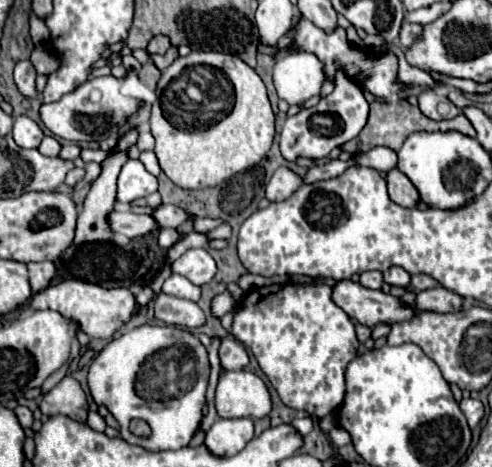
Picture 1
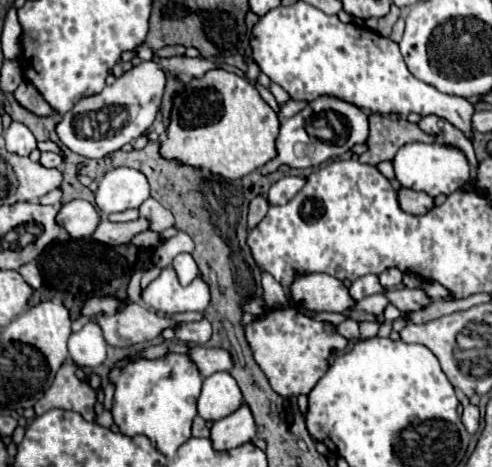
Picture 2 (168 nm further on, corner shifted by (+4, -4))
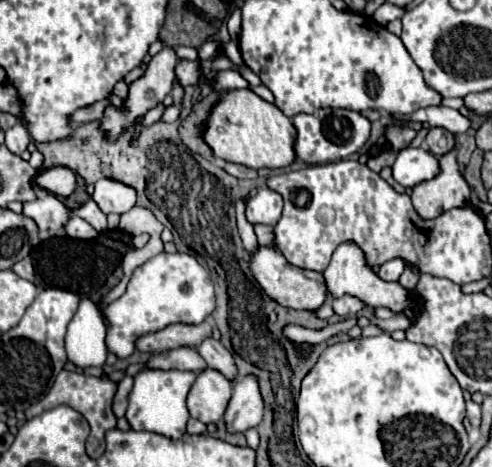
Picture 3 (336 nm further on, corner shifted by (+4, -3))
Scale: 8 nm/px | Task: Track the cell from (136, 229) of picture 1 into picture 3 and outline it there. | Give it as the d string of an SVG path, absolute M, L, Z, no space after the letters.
M46 195L24 203L24 215L32 217L38 223L42 235L60 235L70 221L70 209L56 195Z

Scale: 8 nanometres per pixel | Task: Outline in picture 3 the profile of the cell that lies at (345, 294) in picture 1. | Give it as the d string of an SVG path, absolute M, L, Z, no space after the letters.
M260 247L256 255L250 257L250 265L252 265L252 275L256 277L256 281L262 285L262 289L280 305L284 307L292 307L292 309L310 309L316 311L324 305L324 301L330 297L324 275L310 271L310 269L300 269L290 265L280 253L276 253L276 249L272 247Z

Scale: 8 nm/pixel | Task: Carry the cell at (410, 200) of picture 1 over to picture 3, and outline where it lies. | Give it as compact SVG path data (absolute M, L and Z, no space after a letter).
M448 153L442 159L444 159L444 171L440 173L440 177L416 185L410 195L416 213L424 219L438 217L440 213L452 207L466 205L470 201L472 191L460 173L454 153Z

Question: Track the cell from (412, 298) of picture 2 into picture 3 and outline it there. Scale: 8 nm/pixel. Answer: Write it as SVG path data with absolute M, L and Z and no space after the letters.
M344 243L336 249L328 269L324 271L324 277L332 297L342 297L348 293L360 297L368 307L388 307L392 311L404 311L410 305L410 291L404 289L400 283L386 283L378 275L374 275L372 269L368 269L360 249L356 249L356 245L352 243Z

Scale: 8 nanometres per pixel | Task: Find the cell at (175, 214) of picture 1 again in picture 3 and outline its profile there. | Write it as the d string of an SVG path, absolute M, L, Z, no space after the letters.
M72 213L68 225L66 225L66 233L72 237L72 239L96 239L100 233L84 219L80 219L76 213Z

